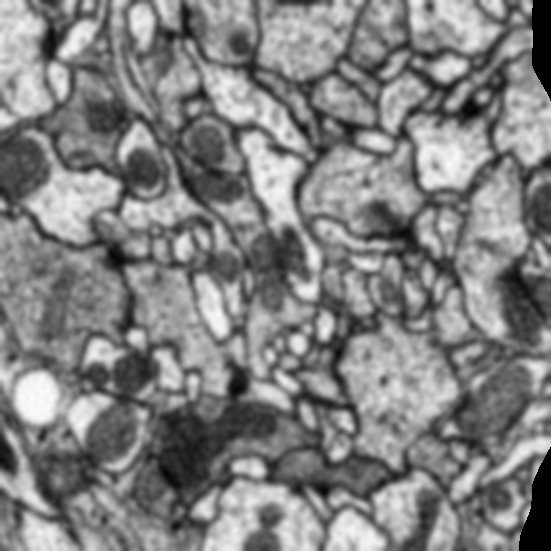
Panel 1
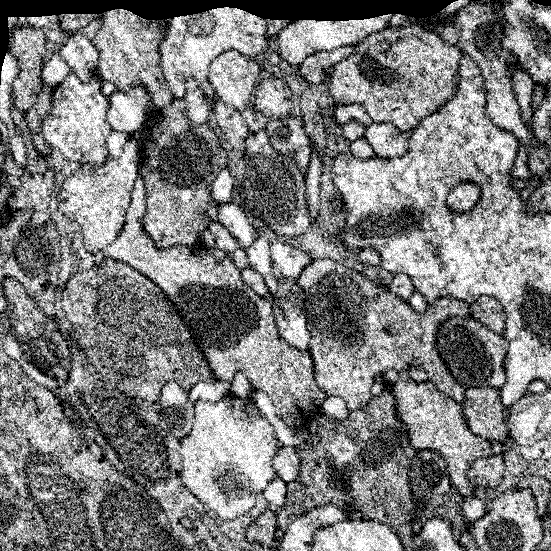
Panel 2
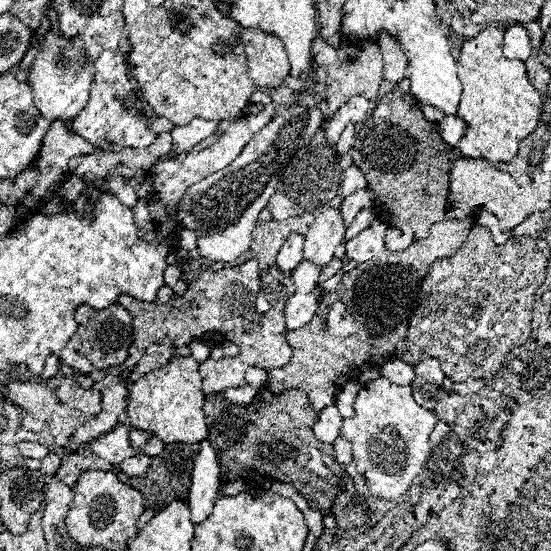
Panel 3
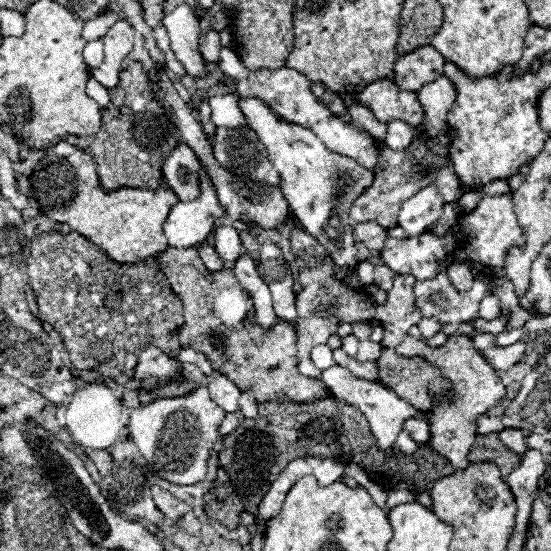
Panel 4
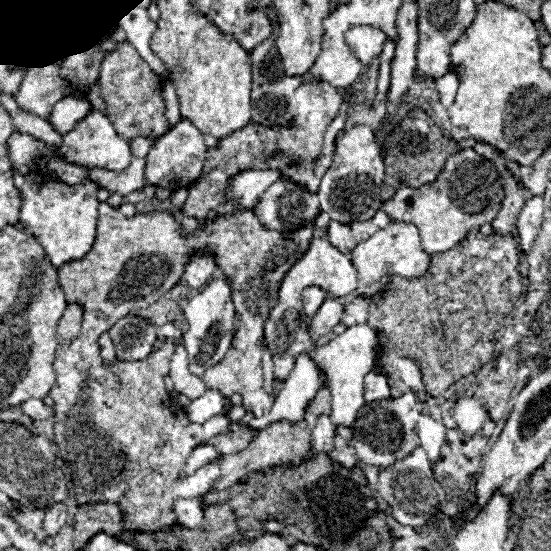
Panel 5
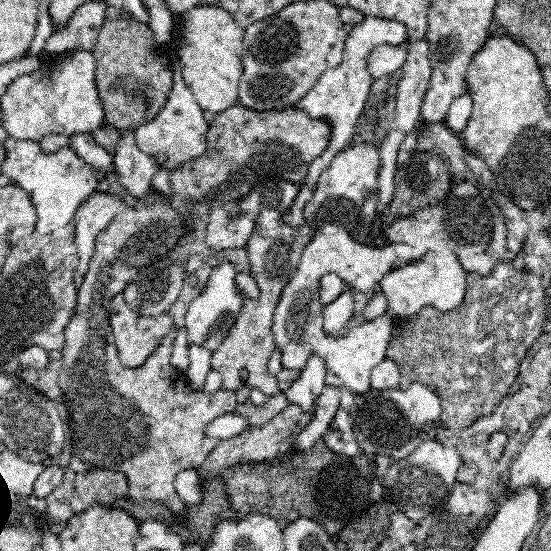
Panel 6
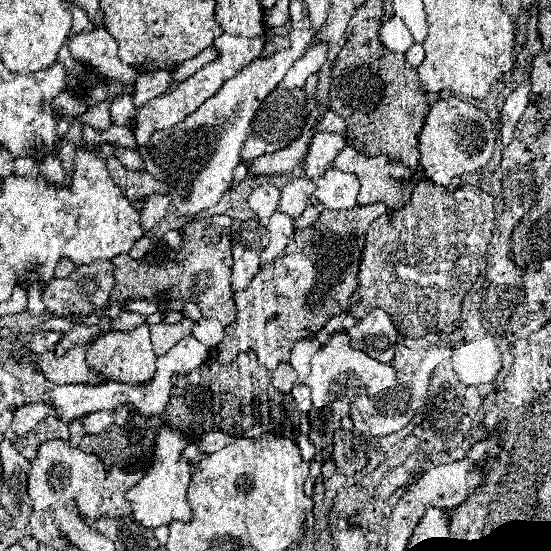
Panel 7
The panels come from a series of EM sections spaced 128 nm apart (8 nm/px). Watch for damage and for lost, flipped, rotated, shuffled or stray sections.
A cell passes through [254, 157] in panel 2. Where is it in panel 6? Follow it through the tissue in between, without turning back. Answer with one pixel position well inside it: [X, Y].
[268, 204]

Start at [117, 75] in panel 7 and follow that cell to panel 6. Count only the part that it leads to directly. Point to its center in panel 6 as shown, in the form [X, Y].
[82, 34]

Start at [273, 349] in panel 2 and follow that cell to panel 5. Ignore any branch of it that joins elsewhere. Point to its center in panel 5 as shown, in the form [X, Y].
[280, 446]

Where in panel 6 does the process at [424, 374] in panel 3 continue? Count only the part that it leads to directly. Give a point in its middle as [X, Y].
[396, 422]

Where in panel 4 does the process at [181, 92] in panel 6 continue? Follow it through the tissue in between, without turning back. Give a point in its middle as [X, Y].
[388, 104]

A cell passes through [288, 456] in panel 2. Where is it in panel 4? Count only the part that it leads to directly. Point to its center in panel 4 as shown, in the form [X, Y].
[247, 405]

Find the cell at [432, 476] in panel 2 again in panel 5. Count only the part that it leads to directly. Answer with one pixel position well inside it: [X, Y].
[220, 531]

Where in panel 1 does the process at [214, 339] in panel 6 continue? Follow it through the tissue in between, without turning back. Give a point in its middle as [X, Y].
[274, 174]

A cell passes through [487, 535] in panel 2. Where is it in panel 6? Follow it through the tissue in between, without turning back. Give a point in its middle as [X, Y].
[97, 549]

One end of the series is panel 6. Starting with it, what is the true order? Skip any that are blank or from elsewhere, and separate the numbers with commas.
6, 5, 1, 4, 7, 3, 2

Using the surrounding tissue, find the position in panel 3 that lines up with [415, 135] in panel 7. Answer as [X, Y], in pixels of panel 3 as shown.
[442, 203]

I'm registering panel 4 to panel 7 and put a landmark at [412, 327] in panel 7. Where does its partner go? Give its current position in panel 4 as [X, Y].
[117, 366]

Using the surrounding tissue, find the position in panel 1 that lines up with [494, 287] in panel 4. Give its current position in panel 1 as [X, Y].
[443, 289]

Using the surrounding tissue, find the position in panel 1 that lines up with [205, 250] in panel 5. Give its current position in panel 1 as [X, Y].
[309, 195]

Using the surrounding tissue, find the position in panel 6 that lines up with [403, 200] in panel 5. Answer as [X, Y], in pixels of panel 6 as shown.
[397, 223]

